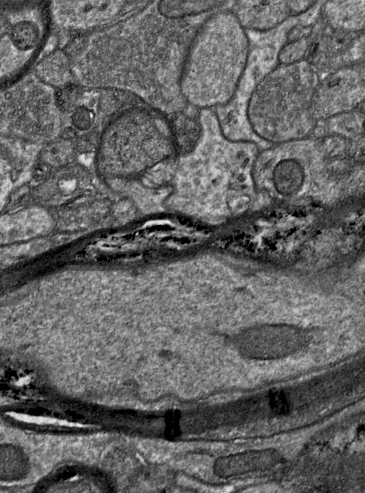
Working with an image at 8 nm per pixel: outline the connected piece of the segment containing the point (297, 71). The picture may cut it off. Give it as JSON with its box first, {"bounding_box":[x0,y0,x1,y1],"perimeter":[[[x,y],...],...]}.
{"bounding_box":[248,59,321,144],"perimeter":[[[302,59],[290,65],[279,64],[256,87],[249,101],[248,118],[255,132],[275,144],[303,139],[318,122],[311,115],[311,101],[321,74]]]}

